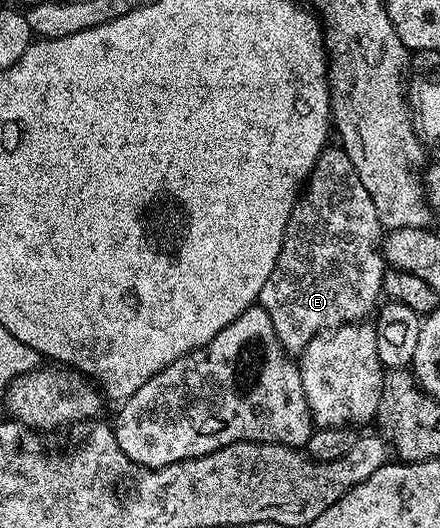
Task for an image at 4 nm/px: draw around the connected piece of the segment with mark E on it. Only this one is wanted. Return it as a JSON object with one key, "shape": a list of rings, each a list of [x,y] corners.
{"shape":[[[328,146],[319,156],[311,177],[307,179],[305,191],[295,201],[289,214],[281,254],[277,254],[269,282],[261,286],[258,307],[269,314],[273,330],[284,350],[298,354],[305,346],[309,346],[314,336],[322,336],[324,332],[338,328],[340,324],[366,321],[370,317],[367,315],[376,311],[383,296],[384,271],[377,206],[373,206],[373,198],[369,198],[369,190],[365,190],[349,154],[341,146]]]}

